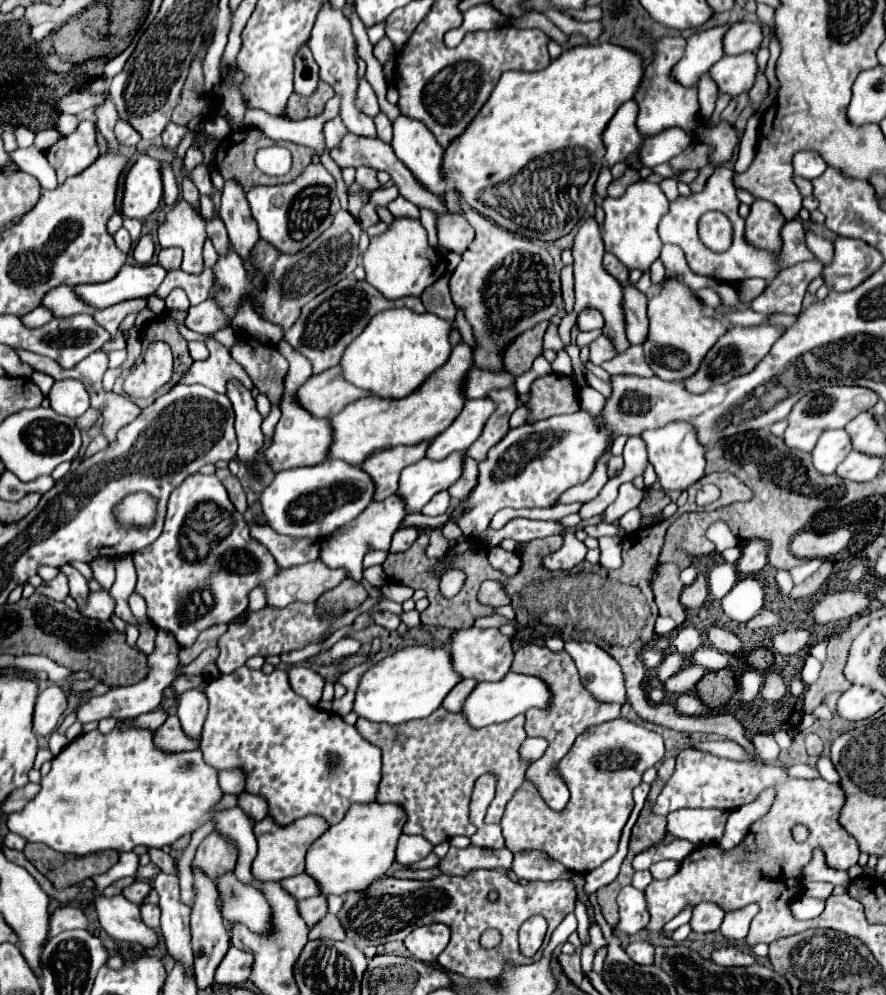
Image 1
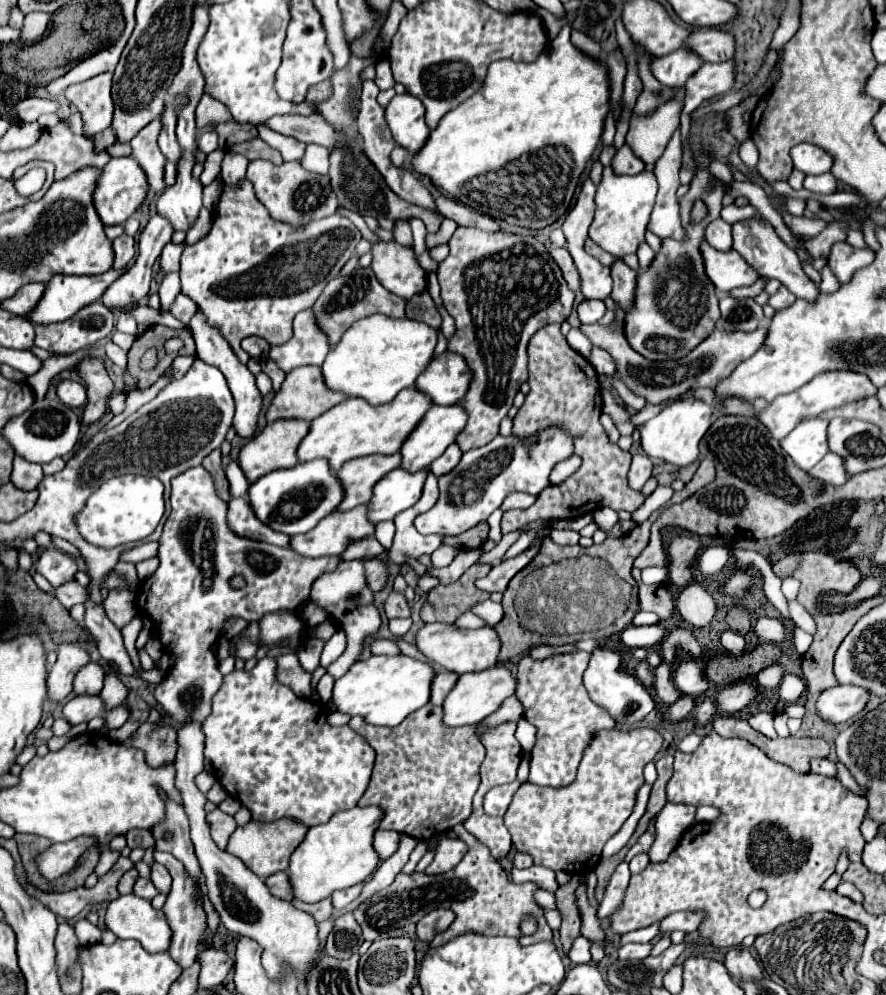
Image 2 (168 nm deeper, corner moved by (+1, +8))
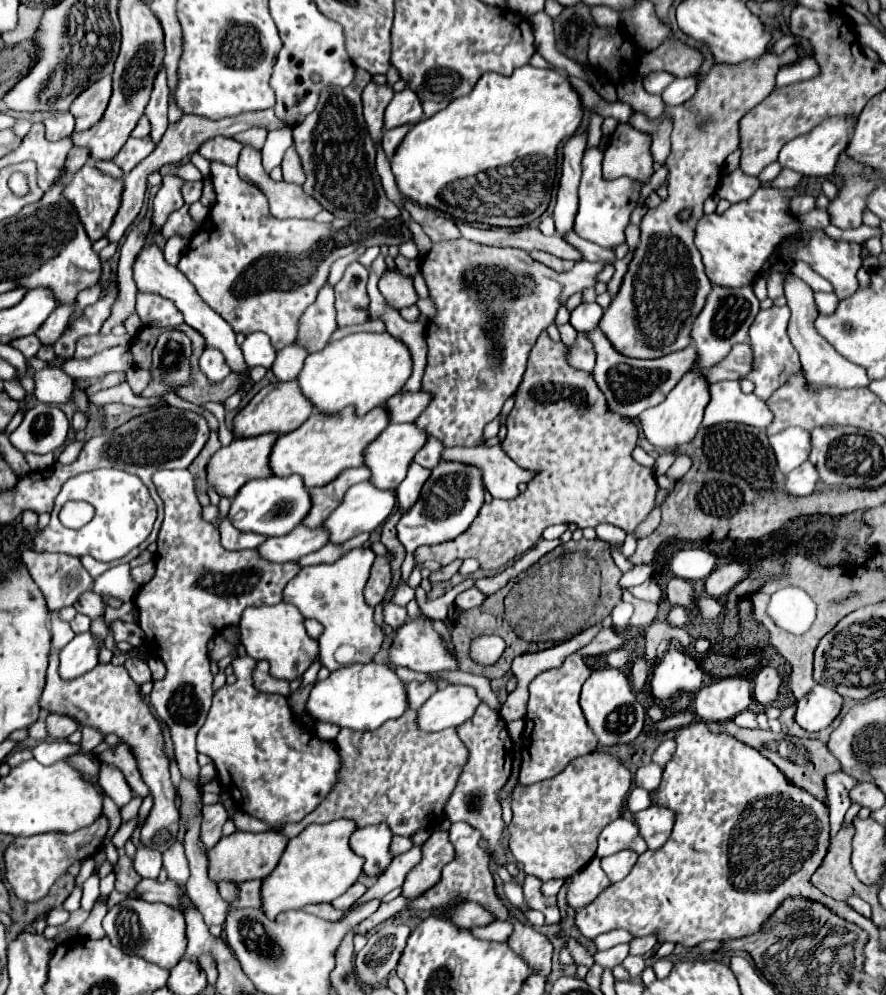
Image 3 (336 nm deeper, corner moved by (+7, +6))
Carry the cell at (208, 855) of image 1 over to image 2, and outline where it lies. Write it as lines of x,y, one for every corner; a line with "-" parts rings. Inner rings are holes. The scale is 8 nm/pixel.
220,808
212,810
208,816
206,816
208,824
210,824
210,830
212,830
212,840
216,842
218,848
226,848
228,846
228,840
232,836
232,832
236,830
236,820
228,814
224,814

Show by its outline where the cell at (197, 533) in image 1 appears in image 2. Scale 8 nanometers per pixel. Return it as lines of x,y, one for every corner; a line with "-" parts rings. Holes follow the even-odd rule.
202,466
190,468
190,470
182,472
182,476
176,476
176,478
172,480
170,504
172,504
172,512
170,512
170,516
168,516
168,520
166,520
166,524
164,524
164,532
162,532
162,536
160,536
160,540
158,540
158,544
160,544
160,548
158,548
158,560
160,560
160,564
158,564
156,572
154,572
150,578
146,578
146,580
140,582
140,590
138,590
138,596
136,596
136,606
138,606
138,610
140,610
142,614
146,614
146,616
154,622
154,628
158,630
158,636
160,636
160,642
164,644
164,648
176,656
174,668
172,668
172,670
164,676
164,680
156,686
156,700
160,702
160,706
164,708
164,712
170,714
170,716
176,720
176,724
180,726
180,724
190,722
190,720
200,720
200,722
202,722
202,720
210,714
212,696
214,696
214,692
216,692
216,690
220,688
220,684
222,684
222,674
220,674
220,670
218,670
218,660
216,660
216,654
214,654
214,646
216,646
216,640
218,640
218,636
220,636
222,624
224,624
230,616
240,616
240,618
244,618
244,620
248,620
248,622
254,622
254,620
260,620
264,614
270,614
270,612
278,612
278,610
284,610
284,608
292,608
292,610
298,608
302,602
308,600
310,588
312,588
314,580
318,580
318,576
322,576
322,574
326,574
326,572
334,572
334,568
338,568
338,564
342,562
342,558
340,558
340,556
306,558
306,556
298,556
298,552
294,552
292,548
278,548
278,546
272,546
272,544
262,544
262,542
256,542
256,540
246,540
246,538
242,538
242,536
234,536
234,532
230,532
230,528
228,528
228,524
226,524
226,502
224,502
222,498
218,498
216,488
214,488
214,480
212,480
210,472
206,472
206,468
202,468
-
234,574
242,574
242,576
246,578
246,586
244,586
244,588
234,590
234,588
228,584
228,580
230,580

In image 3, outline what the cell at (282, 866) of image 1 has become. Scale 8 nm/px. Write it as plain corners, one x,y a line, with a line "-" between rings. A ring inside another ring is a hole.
236,830
230,836
224,836
214,848
208,850
208,876
214,882
244,882
244,880
264,880
278,864
284,848
286,848
288,838
284,838
284,834
276,834
276,832
260,832
260,834
252,834
252,832
240,832

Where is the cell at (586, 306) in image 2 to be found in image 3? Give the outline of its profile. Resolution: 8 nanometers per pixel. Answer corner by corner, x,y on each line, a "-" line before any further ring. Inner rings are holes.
582,302
580,306
576,306
572,312
570,312
570,324
578,330
578,332
590,332
598,326
600,318
602,318
604,310
594,302
594,304
588,304
588,302

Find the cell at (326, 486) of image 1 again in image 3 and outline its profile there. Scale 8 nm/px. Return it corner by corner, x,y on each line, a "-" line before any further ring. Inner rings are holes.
296,474
286,478
268,476
244,484
244,488
232,498
228,518
242,532
254,532
262,536
284,536
302,522
308,510
310,510
310,496
300,476

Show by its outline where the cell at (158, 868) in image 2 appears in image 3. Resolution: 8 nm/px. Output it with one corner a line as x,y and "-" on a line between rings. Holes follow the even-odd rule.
138,846
134,856
134,868
142,878
158,878
162,868
162,852
150,846

